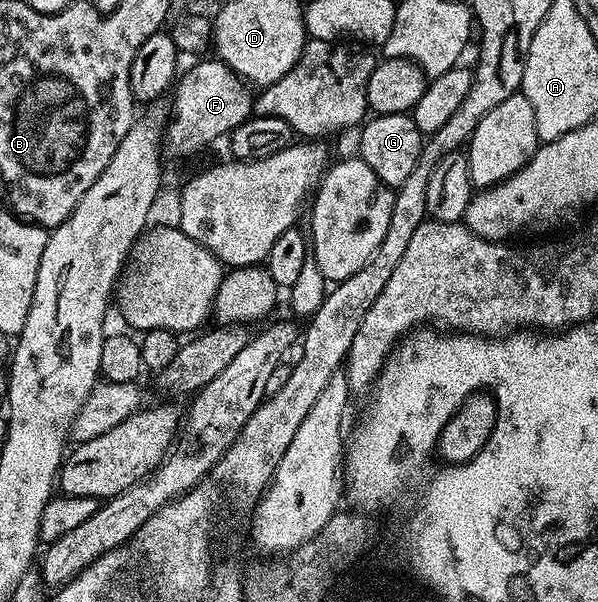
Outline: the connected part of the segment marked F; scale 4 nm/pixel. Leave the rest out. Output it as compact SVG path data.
M201 59L198 65L193 65L189 70L182 72L180 74L179 80L176 82L175 88L172 90L171 98L173 97L173 101L171 100L171 116L163 130L163 145L166 150L170 149L171 152L174 153L177 157L189 157L192 153L197 153L200 149L205 149L209 144L212 143L216 137L224 138L226 135L233 132L235 127L239 127L241 124L248 119L248 117L254 116L254 100L255 93L252 88L242 79L242 77L236 73L235 71L231 71L231 67L227 67L221 61L216 59L210 59L210 61L205 61L209 59Z

